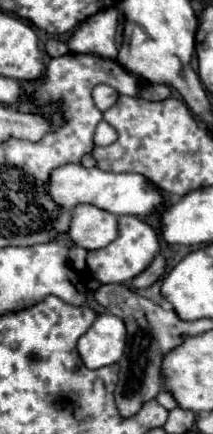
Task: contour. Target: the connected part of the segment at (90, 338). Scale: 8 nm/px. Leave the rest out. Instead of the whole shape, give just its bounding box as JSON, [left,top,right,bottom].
[77,314,125,368]

